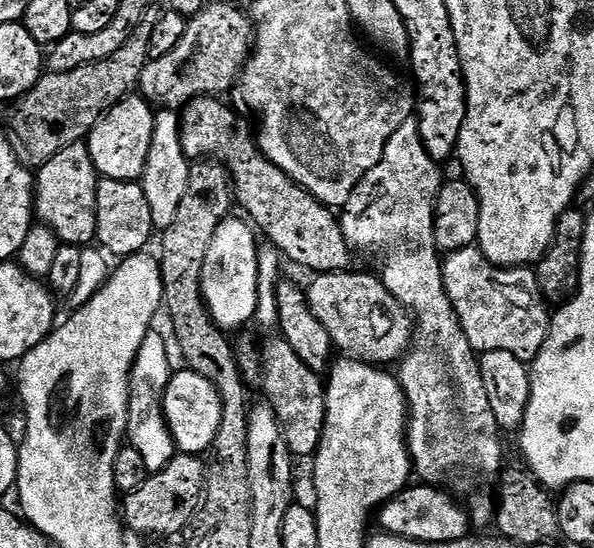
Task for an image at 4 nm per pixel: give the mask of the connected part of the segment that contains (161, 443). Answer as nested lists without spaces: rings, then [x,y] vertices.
[[[153,328],[146,334],[141,348],[135,354],[134,364],[131,366],[131,391],[127,405],[127,424],[128,427],[135,429],[136,426],[139,429],[137,445],[149,472],[163,470],[177,453],[171,429],[167,427],[163,415],[163,392],[167,389],[172,373],[173,365],[169,362],[167,344],[158,329]]]

